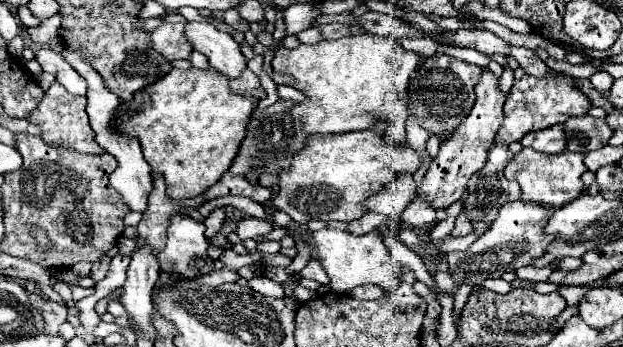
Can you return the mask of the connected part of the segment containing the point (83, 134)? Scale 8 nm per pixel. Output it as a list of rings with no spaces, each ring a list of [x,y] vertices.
[[[57,81],[47,89],[41,103],[31,111],[27,119],[43,129],[43,135],[41,135],[43,141],[53,147],[63,145],[63,147],[73,147],[79,153],[95,153],[95,155],[105,153],[105,149],[95,143],[95,135],[89,127],[89,117],[85,113],[85,97],[69,95],[69,91],[65,91],[65,87],[61,87],[61,83]]]

